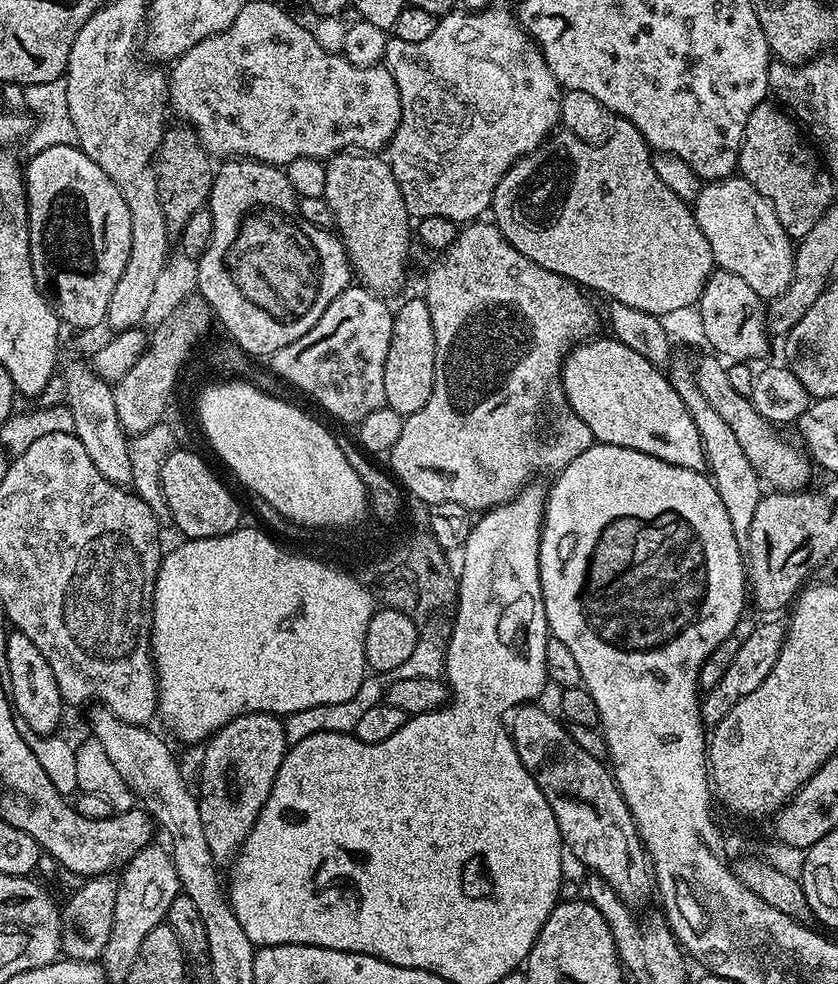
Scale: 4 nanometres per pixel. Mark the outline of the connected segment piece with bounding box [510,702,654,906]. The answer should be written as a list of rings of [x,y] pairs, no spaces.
[[[528,702],[517,707],[514,715],[516,717],[510,720],[510,731],[512,741],[516,743],[518,758],[522,758],[522,766],[526,766],[534,782],[538,782],[546,802],[550,802],[550,810],[554,810],[560,838],[564,841],[567,851],[571,855],[573,852],[586,867],[592,868],[588,870],[603,878],[627,904],[639,906],[646,903],[648,895],[651,892],[653,895],[654,892],[652,861],[644,851],[640,831],[636,829],[634,818],[620,793],[620,787],[616,785],[605,761],[590,758],[590,754],[586,754],[586,750],[582,750],[582,746],[574,742],[567,727],[555,715],[552,717],[546,709],[539,708],[536,702]]]

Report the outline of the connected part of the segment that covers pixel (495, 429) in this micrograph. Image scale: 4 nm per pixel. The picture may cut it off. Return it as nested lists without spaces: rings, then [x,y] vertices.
[[[472,222],[459,229],[456,241],[439,253],[436,265],[428,272],[428,281],[424,284],[422,299],[428,304],[430,310],[430,322],[434,322],[434,342],[436,343],[436,357],[434,358],[434,390],[422,406],[414,414],[404,417],[402,426],[402,438],[394,442],[390,459],[392,468],[390,472],[393,477],[402,485],[403,491],[409,497],[417,496],[425,506],[441,504],[442,502],[458,502],[468,512],[483,514],[498,508],[503,504],[511,503],[512,499],[521,490],[537,479],[539,472],[552,472],[559,474],[563,468],[570,466],[578,454],[582,454],[594,443],[590,434],[590,426],[574,414],[570,402],[566,398],[564,383],[560,380],[560,370],[569,352],[578,344],[591,340],[597,335],[596,332],[602,328],[602,316],[596,308],[587,300],[585,289],[572,281],[530,262],[501,234],[495,223]]]

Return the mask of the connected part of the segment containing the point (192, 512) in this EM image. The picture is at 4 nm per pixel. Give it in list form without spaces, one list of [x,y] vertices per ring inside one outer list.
[[[173,450],[162,466],[162,478],[158,482],[158,492],[164,496],[164,504],[181,532],[181,537],[190,540],[225,536],[241,527],[240,504],[232,497],[232,492],[212,473],[212,468],[200,456],[192,452]]]

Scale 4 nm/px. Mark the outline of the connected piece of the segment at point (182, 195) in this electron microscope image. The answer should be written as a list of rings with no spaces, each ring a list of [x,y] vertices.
[[[176,122],[173,128],[171,125],[164,129],[164,141],[160,143],[160,150],[156,153],[155,166],[158,202],[162,202],[166,227],[178,230],[186,226],[186,221],[190,219],[190,214],[194,214],[194,210],[207,205],[208,198],[212,195],[213,161],[191,127]]]

